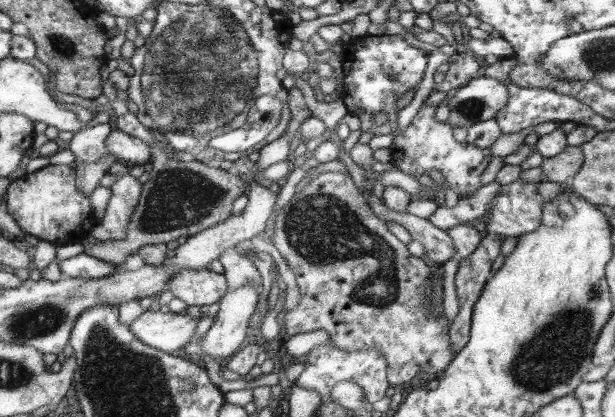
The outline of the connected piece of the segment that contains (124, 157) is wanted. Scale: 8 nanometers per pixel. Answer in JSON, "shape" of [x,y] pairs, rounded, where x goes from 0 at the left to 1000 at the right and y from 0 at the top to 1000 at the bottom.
{"shape":[[[195,309],[177,319],[171,350],[174,365],[184,372],[198,400],[211,400],[234,415],[246,393],[246,353]]]}

